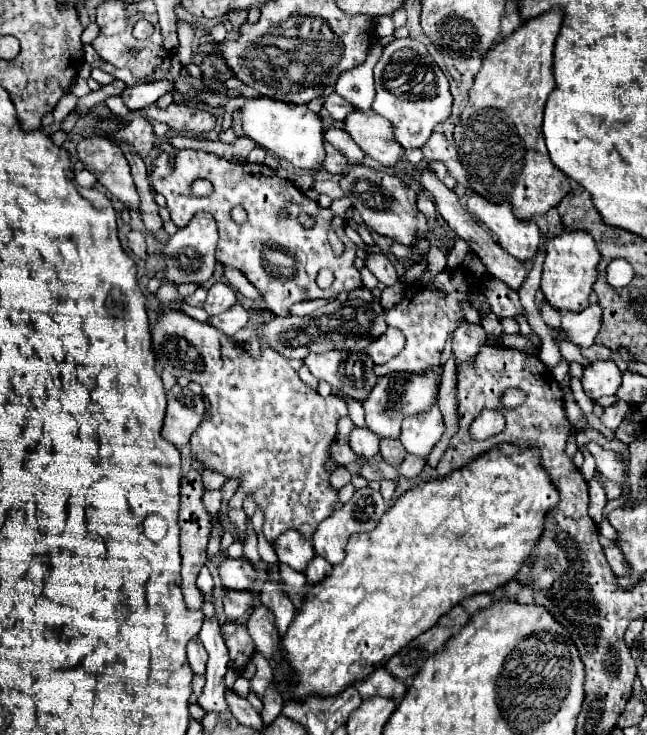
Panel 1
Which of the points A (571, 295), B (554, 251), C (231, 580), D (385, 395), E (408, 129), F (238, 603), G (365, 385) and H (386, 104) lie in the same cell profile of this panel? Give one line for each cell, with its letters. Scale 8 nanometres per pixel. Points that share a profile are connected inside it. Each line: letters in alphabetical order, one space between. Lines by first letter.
A B
C
D
E H
F
G

